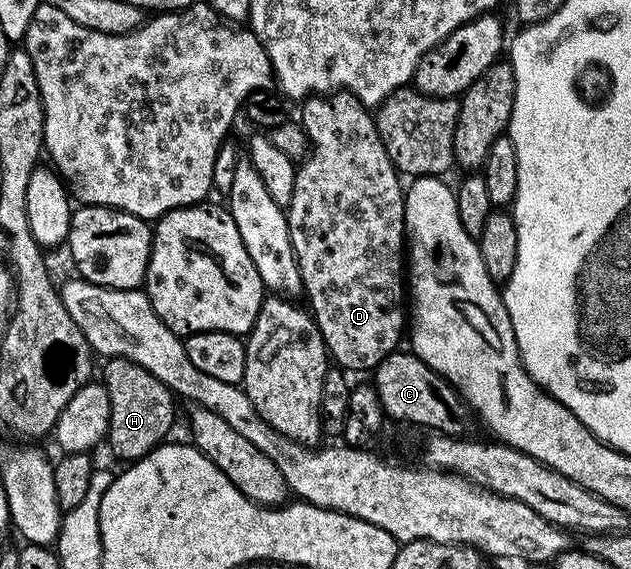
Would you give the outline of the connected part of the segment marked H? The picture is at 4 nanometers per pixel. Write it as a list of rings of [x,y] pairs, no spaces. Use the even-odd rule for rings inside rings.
[[[107,358],[104,363],[101,381],[109,394],[109,428],[105,439],[106,445],[111,445],[112,452],[119,458],[127,458],[126,460],[144,458],[150,450],[154,450],[170,435],[167,433],[175,422],[176,395],[172,394],[168,386],[161,384],[161,380],[153,376],[153,372],[145,372],[145,368],[141,368],[141,364],[133,360]]]

